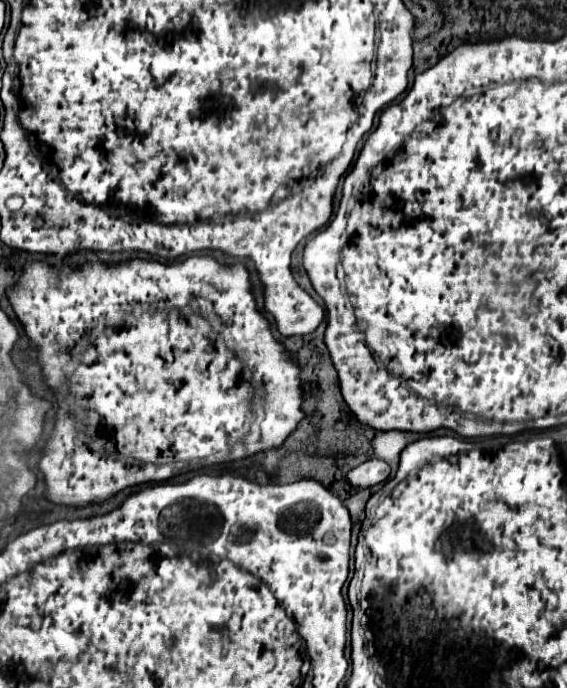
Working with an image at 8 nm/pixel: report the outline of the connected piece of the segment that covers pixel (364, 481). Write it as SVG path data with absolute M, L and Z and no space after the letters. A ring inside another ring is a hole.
M372 458L356 466L354 470L350 470L346 474L346 482L356 490L366 490L366 488L374 488L376 484L386 482L388 476L390 476L390 466L378 458Z

